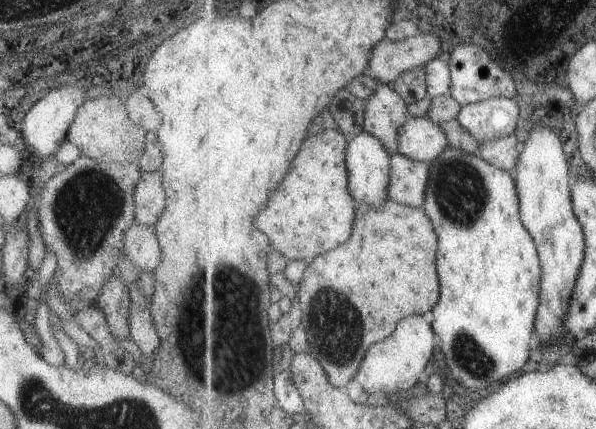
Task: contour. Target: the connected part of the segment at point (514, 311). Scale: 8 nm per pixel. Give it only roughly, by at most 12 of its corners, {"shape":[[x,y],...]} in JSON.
{"shape":[[452,145],[423,208],[432,324],[482,391],[533,357],[543,274],[510,172]]}

